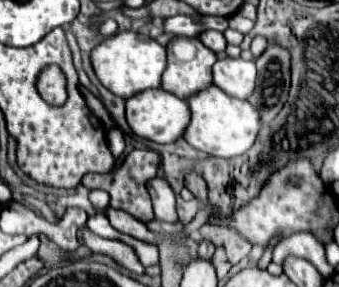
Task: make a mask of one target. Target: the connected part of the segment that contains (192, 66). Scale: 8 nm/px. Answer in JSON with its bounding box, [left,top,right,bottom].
[163,39,217,99]

